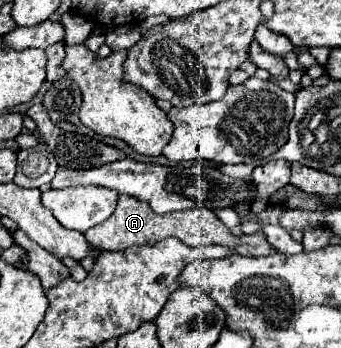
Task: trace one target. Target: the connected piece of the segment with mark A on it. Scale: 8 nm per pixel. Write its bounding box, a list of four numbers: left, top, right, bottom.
[85,194,275,256]

